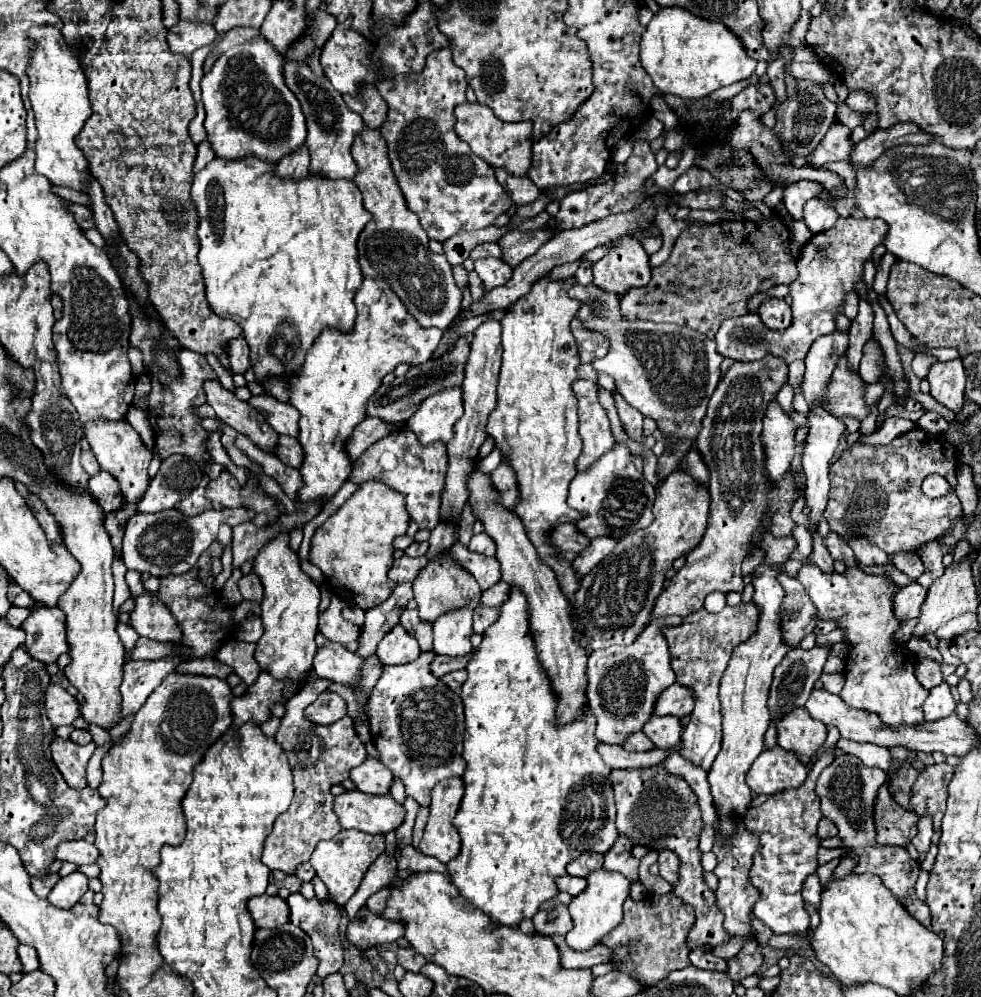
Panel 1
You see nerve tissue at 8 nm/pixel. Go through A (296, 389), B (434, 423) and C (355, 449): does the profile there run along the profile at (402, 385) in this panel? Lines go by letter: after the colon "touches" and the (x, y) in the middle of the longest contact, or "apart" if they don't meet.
A: touches (369, 398)
B: touches (429, 395)
C: touches (379, 419)

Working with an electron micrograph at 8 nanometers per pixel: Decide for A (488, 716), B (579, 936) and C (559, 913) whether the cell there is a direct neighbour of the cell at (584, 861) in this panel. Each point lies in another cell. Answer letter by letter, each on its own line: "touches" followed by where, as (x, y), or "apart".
A: touches (580, 855)
B: touches (592, 871)
C: apart

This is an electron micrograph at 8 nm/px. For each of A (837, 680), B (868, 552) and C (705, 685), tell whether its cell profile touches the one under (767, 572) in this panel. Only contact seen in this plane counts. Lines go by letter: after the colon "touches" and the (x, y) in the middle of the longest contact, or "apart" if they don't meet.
A: apart
B: apart
C: touches (721, 678)

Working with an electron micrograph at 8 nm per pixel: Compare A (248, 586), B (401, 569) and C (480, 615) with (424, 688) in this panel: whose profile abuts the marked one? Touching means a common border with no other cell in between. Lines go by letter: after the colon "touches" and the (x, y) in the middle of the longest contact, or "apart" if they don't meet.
A: apart
B: apart
C: apart

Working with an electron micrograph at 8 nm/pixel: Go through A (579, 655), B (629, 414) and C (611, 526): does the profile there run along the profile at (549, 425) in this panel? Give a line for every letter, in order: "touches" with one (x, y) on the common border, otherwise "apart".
A: touches (539, 556)
B: apart
C: touches (569, 504)

